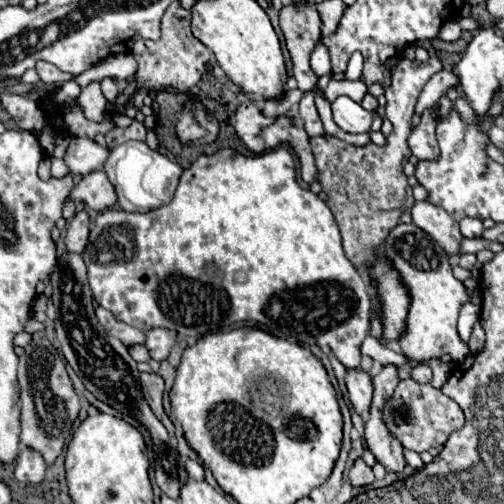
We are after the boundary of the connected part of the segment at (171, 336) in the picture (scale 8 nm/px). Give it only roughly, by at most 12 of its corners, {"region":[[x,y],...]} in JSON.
{"region":[[154,328],[146,334],[146,348],[158,362],[168,358],[176,332]]}

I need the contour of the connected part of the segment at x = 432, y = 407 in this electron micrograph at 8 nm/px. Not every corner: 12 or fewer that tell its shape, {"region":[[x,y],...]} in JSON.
{"region":[[402,380],[384,404],[408,450],[444,446],[466,422],[432,384]]}

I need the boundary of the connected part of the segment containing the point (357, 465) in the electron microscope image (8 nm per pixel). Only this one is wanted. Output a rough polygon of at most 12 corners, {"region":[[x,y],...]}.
{"region":[[364,460],[354,462],[348,480],[352,486],[370,486],[374,478]]}

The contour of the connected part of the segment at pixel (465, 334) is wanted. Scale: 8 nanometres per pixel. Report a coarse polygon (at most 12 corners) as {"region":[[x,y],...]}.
{"region":[[468,302],[458,320],[458,332],[468,342],[480,318],[480,306]]}

